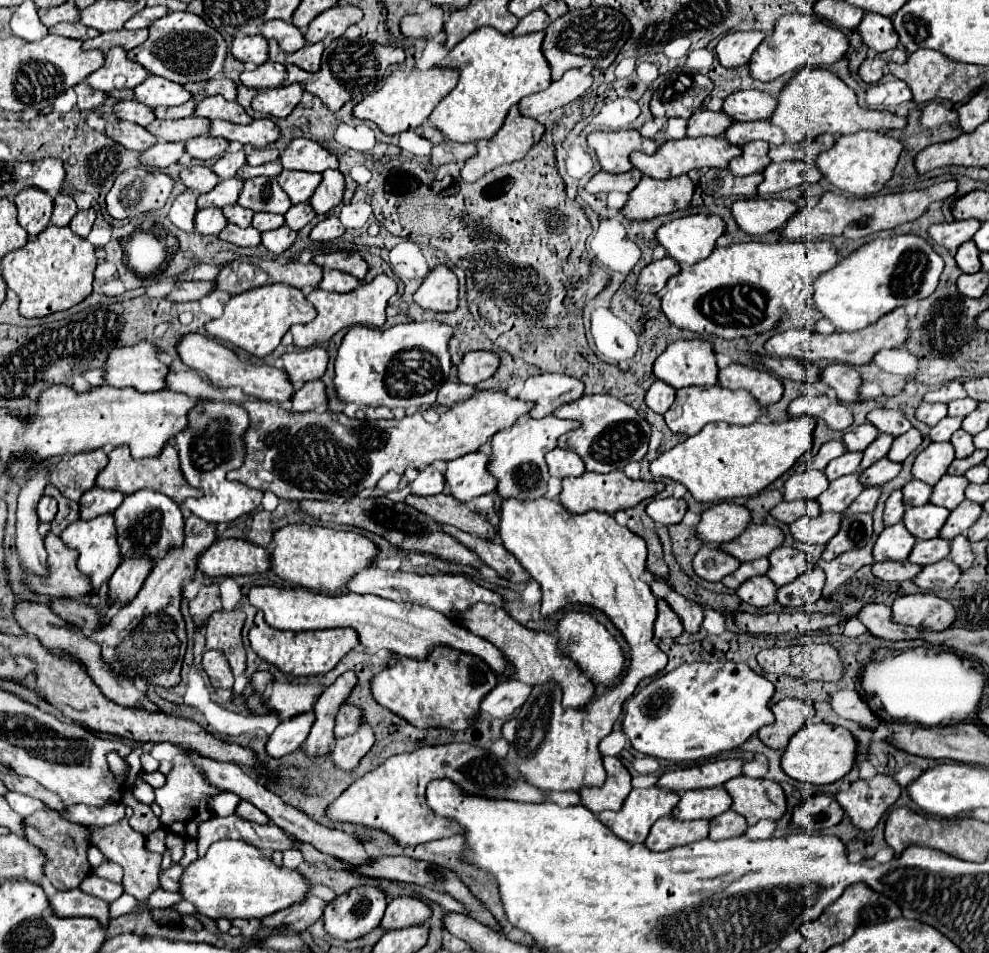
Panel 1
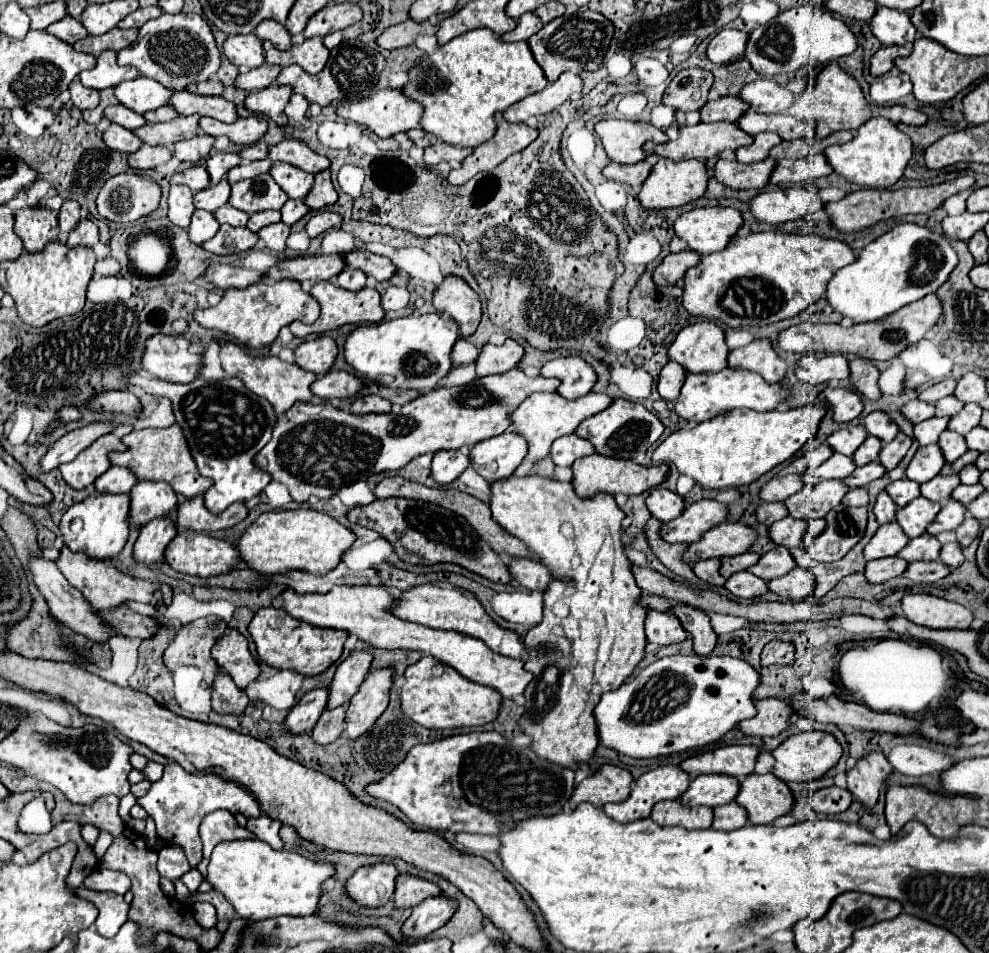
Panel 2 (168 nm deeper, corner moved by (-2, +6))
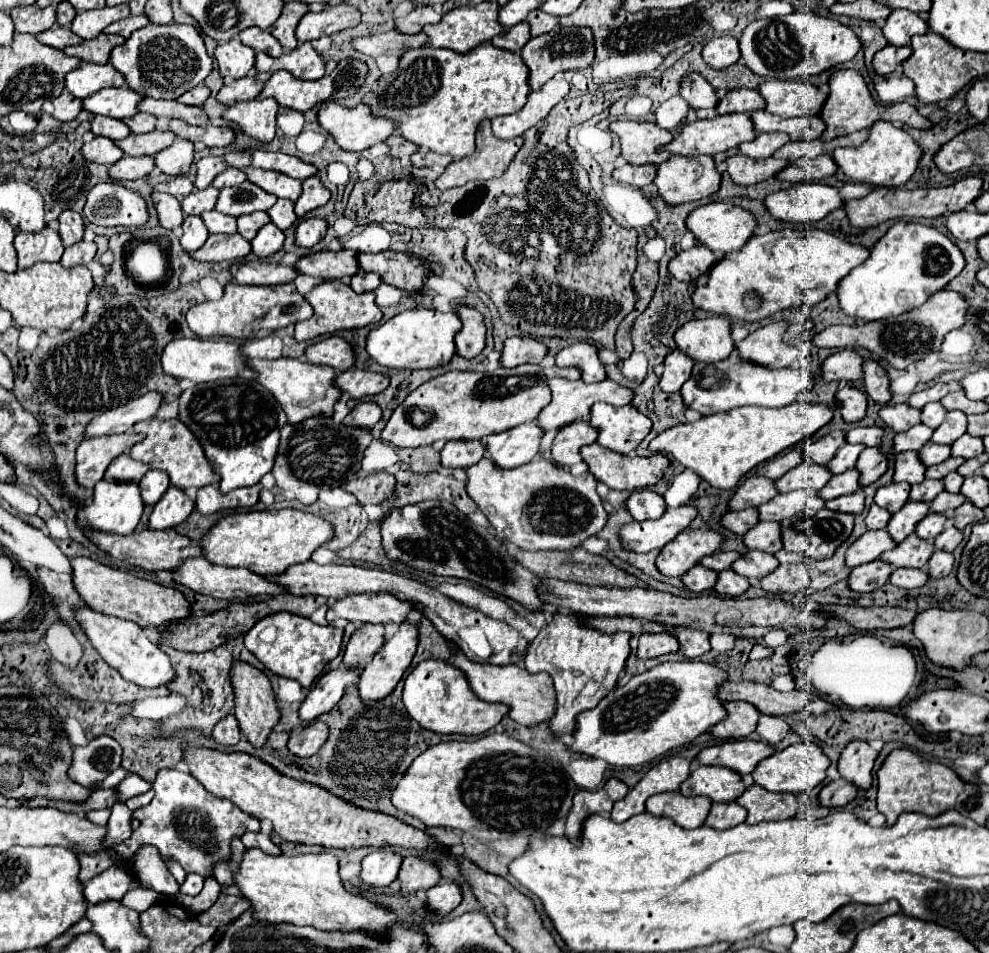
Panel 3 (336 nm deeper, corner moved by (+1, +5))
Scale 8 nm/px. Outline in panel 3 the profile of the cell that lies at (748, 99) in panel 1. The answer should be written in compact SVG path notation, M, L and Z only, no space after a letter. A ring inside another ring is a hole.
M765 80L757 88L765 98L765 110L781 118L819 114L827 94L809 82L799 80Z

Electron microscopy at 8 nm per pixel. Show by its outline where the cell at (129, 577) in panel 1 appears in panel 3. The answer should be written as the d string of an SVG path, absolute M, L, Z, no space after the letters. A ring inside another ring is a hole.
M171 486L165 492L165 498L161 498L157 506L153 506L147 526L149 530L169 530L185 522L191 512L193 512L193 500L189 500L183 490Z

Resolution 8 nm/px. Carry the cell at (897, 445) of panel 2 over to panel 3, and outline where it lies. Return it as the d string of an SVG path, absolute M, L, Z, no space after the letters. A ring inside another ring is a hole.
M879 446L865 448L859 456L857 470L861 470L861 486L869 486L879 480L889 468L889 456L881 452Z

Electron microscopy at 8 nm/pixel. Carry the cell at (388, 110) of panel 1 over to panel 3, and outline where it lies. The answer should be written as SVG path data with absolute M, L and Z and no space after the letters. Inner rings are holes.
M333 100L321 104L319 124L337 140L343 150L359 152L371 148L373 144L387 140L397 124L383 116L373 116L371 106L357 104L353 108L345 108Z

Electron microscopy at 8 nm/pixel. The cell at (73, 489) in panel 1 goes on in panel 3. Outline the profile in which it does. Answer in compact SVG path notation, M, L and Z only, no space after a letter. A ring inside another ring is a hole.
M125 432L125 434L111 434L111 436L99 436L91 440L83 440L77 446L77 464L75 464L75 480L83 488L93 488L105 474L107 466L121 456L125 450L129 450L141 434Z

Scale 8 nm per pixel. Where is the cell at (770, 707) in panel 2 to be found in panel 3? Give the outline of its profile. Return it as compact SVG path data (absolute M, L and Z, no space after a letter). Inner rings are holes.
M725 702L725 708L729 710L729 718L725 718L725 722L719 722L709 730L715 738L739 740L755 732L761 716L761 712L755 706L751 706L749 702Z

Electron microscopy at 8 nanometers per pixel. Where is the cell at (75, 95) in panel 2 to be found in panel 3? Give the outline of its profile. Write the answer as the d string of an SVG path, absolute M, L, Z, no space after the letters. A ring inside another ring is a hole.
M65 90L61 96L57 96L57 98L53 100L53 104L55 104L53 116L55 116L57 120L61 120L61 122L75 120L77 114L83 110L83 108L81 108L81 106L83 106L83 100L75 98L75 96L69 94L67 90Z

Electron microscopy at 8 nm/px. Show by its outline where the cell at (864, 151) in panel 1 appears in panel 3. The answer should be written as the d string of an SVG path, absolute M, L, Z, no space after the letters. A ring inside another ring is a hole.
M879 120L869 128L869 138L857 148L837 148L833 160L839 170L853 182L863 182L871 186L903 186L915 172L921 158L921 148L915 140L901 128Z

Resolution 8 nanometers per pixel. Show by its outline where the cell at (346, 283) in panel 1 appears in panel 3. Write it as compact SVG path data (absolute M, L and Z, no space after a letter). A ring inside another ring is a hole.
M359 270L353 278L351 278L351 288L355 292L371 292L375 290L377 286L381 284L381 278L377 274L369 274L369 272L363 272Z

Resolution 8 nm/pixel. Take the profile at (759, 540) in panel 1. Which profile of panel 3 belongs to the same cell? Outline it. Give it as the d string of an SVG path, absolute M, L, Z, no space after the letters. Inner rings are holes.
M711 528L685 530L661 550L657 556L657 568L665 576L683 576L697 566L703 556L711 556L721 550L723 542L725 538Z

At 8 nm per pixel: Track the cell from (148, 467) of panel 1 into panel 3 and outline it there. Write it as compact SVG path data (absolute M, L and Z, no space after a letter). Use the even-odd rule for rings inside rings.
M177 418L175 420L143 420L133 426L133 432L145 434L141 442L137 442L131 450L129 456L133 460L139 460L147 464L153 470L163 470L171 476L171 484L179 490L187 488L203 488L209 484L217 484L217 474L209 470L209 462L205 462L205 454L201 450L201 444L197 438L193 438L191 430L185 428Z

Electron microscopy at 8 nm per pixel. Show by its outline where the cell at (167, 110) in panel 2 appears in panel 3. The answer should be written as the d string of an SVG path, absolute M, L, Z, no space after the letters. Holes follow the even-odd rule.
M139 112L131 118L127 118L127 124L131 126L131 132L149 132L157 126L157 118L153 114L145 114L145 112Z

